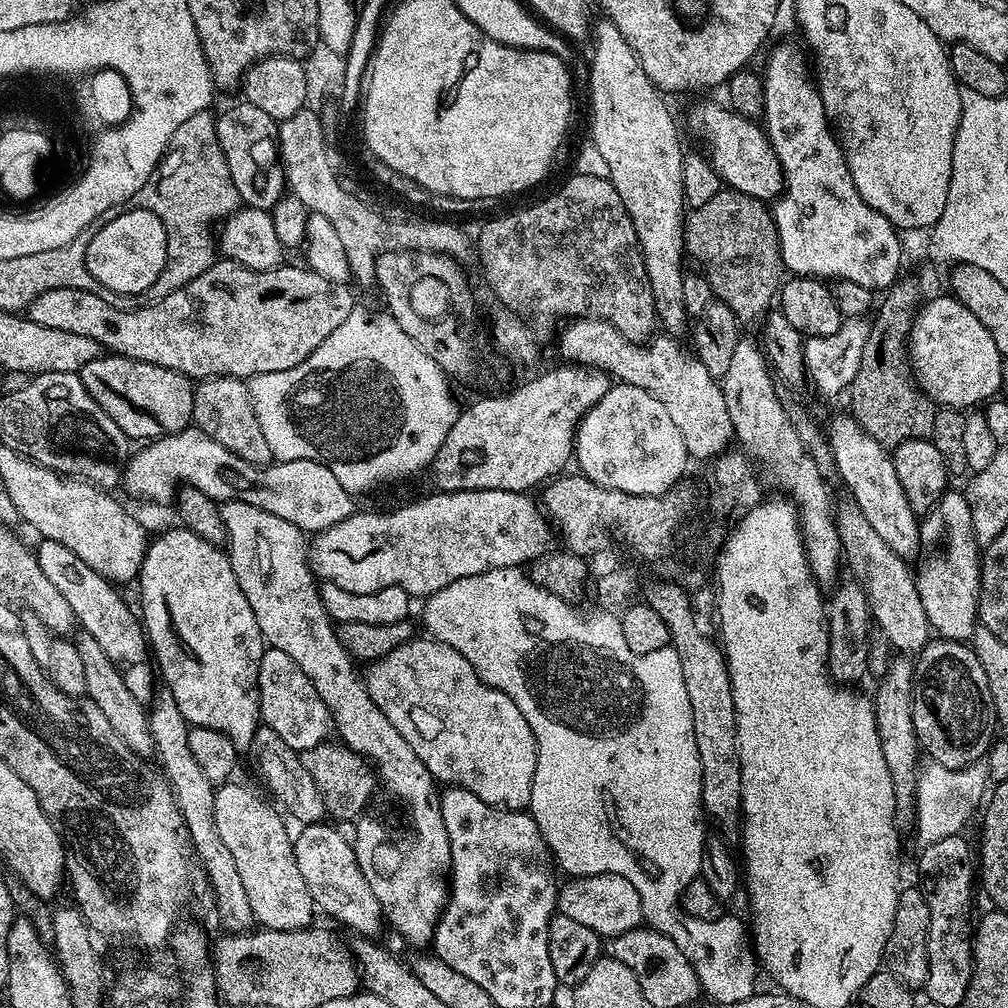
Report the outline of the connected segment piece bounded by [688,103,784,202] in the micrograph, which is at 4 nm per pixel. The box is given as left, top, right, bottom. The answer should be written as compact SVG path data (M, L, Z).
M696 104L688 116L689 126L708 143L706 156L713 170L717 172L721 181L729 189L742 191L744 194L750 195L751 198L765 202L775 201L776 197L784 190L784 171L778 162L778 154L774 154L774 146L770 146L767 132L757 121L742 118L738 113L733 112L731 107L721 104Z

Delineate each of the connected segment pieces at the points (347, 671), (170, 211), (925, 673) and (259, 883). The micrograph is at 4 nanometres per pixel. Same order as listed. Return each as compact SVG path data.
M256 576L256 594L246 594L246 602L250 602L250 610L258 618L258 630L264 635L265 645L290 654L298 662L298 670L310 678L314 690L318 690L318 698L326 702L335 735L337 732L344 746L369 761L379 783L384 783L385 790L404 803L412 823L409 836L401 840L376 840L379 822L361 819L355 825L356 837L352 836L350 841L358 866L378 898L387 927L392 927L391 931L403 938L405 945L420 948L416 950L427 949L424 947L435 941L436 923L448 902L450 884L446 877L452 866L438 782L426 770L422 758L414 754L410 742L394 730L394 722L374 706L361 673L356 673L353 655L339 641L337 625L326 606L306 608L298 598L298 588L292 590L296 584L296 576Z
M205 110L194 114L194 118L182 122L182 126L174 130L174 138L170 138L160 165L152 172L146 186L142 186L134 197L139 207L148 208L162 220L168 243L165 268L150 286L152 292L147 289L148 296L134 294L136 300L140 300L140 308L157 304L162 298L174 294L174 290L194 282L198 274L210 270L210 266L218 260L218 240L214 232L212 236L212 220L223 221L242 207L240 195L222 154L222 146L218 146L216 116L210 113Z
M929 639L914 664L912 713L916 741L926 753L927 759L948 768L964 768L970 766L975 760L987 757L988 749L997 739L998 725L994 698L990 698L990 682L986 682L986 670L982 670L982 662L978 662L973 648L958 640Z
M225 782L216 788L214 822L223 844L229 848L238 866L256 924L261 929L277 928L283 932L309 927L314 913L312 895L306 890L306 882L302 882L302 874L298 874L294 836L284 825L285 817L254 789L236 783Z

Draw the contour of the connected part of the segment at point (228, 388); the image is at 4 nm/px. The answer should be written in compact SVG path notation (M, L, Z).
M210 376L201 379L194 388L192 424L214 438L214 442L222 442L230 454L246 458L246 462L262 465L273 463L270 442L266 442L266 434L262 434L262 426L258 426L258 414L254 414L250 390L241 377Z

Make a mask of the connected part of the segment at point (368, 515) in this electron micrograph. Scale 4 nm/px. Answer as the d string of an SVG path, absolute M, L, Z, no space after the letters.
M432 490L429 496L424 496L421 500L416 500L413 504L404 504L401 508L396 508L393 512L363 512L357 510L350 518L330 526L325 532L317 532L310 540L310 563L312 571L321 581L342 586L342 590L350 590L350 594L374 594L383 588L398 586L406 590L410 598L427 598L438 590L450 586L450 582L470 578L474 574L482 574L490 568L519 568L531 565L532 561L539 556L547 556L553 551L552 536L554 540L554 528L550 523L543 507L539 503L532 501L531 495L522 492L511 492L510 490L462 490L461 492L441 492Z

